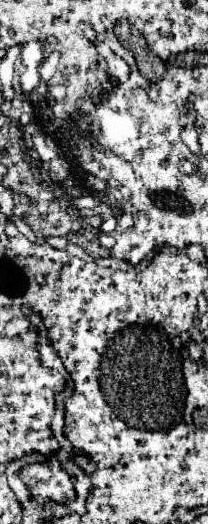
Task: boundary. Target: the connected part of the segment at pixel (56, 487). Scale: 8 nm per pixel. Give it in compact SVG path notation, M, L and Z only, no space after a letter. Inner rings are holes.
M49 460L45 462L53 476L47 482L39 482L35 478L29 478L27 472L21 472L21 480L29 486L31 496L35 500L35 504L47 508L47 500L55 500L55 502L69 502L75 500L76 492L74 489L74 478L71 478L67 472L63 472L63 468L57 464L57 460Z

